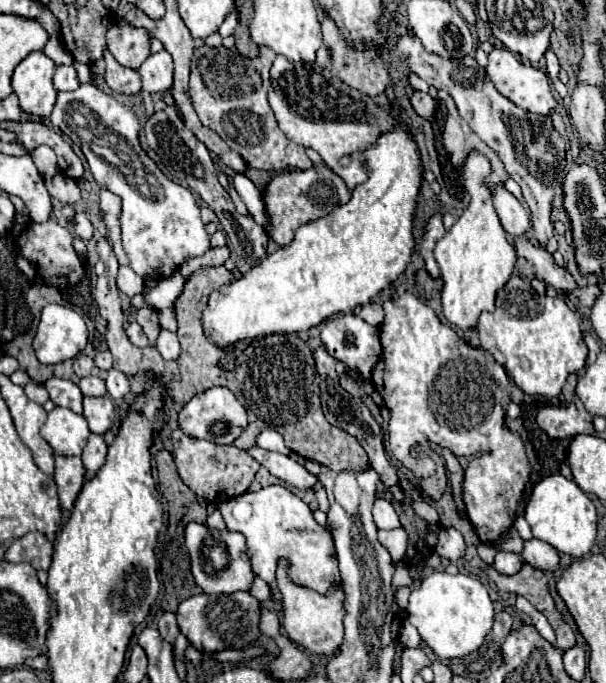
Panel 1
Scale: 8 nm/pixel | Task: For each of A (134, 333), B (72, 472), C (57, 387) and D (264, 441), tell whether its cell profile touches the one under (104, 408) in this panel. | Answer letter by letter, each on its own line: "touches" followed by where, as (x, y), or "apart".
A: apart
B: apart
C: touches (82, 405)
D: apart

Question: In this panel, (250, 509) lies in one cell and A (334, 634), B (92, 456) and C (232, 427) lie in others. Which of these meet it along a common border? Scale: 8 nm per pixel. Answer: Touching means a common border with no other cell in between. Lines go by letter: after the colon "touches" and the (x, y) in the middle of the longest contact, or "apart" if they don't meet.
A: touches (297, 582)
B: apart
C: apart

